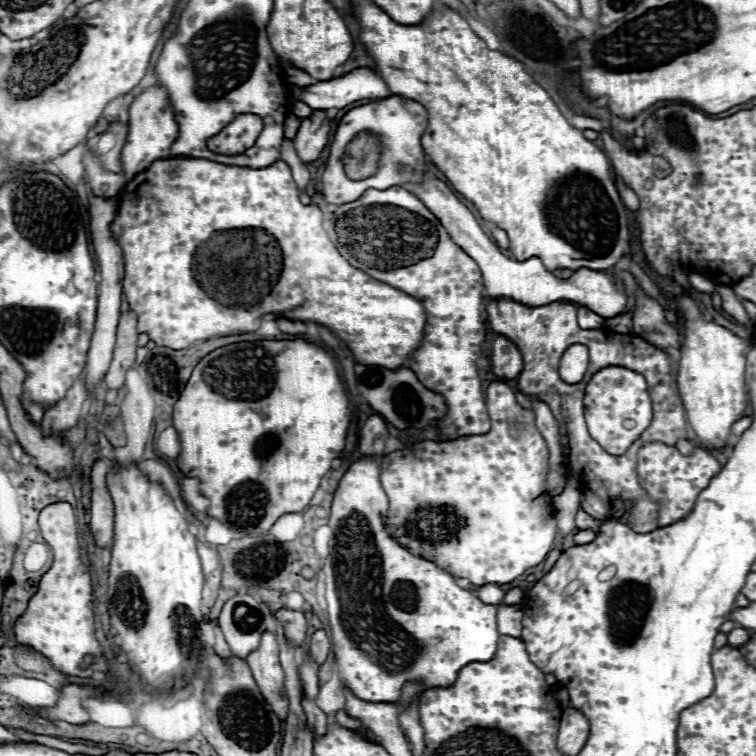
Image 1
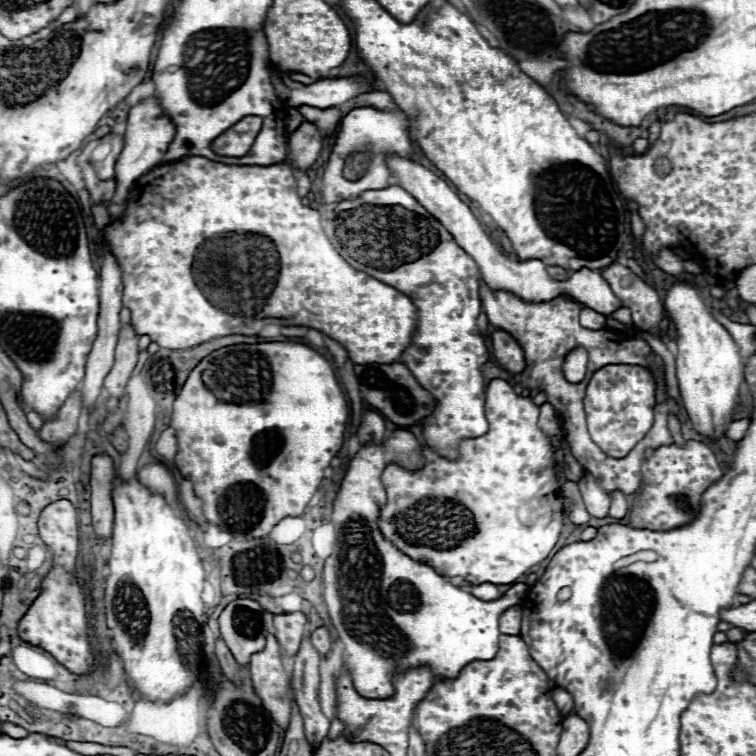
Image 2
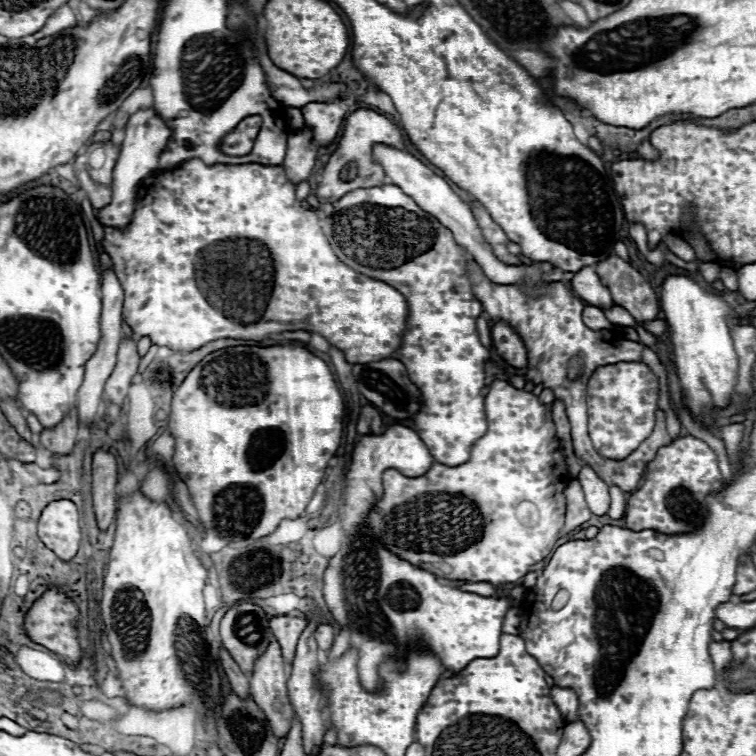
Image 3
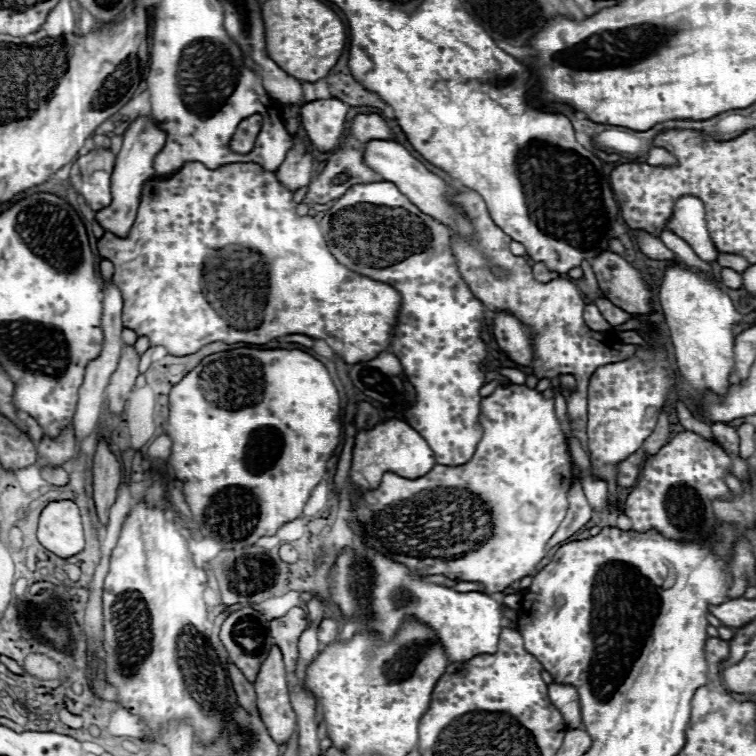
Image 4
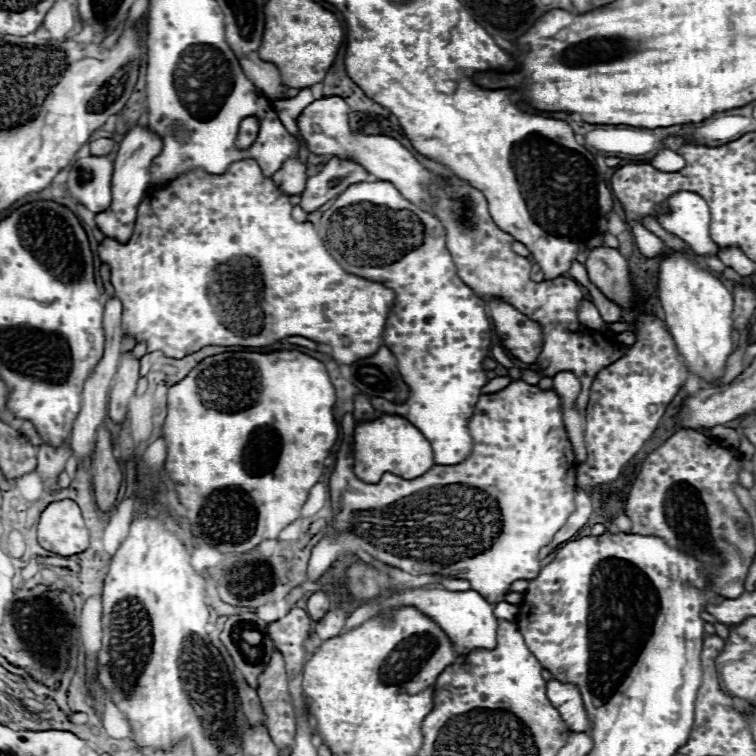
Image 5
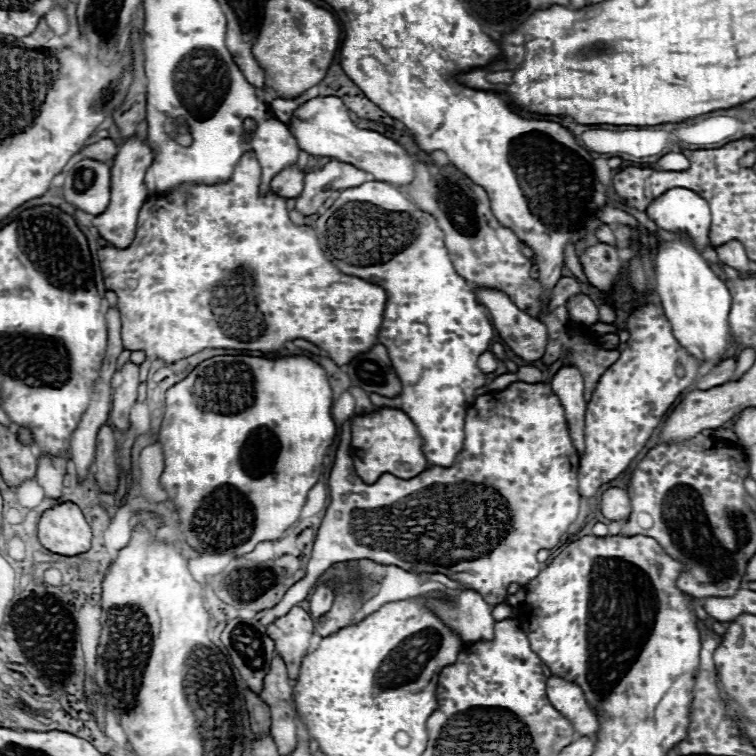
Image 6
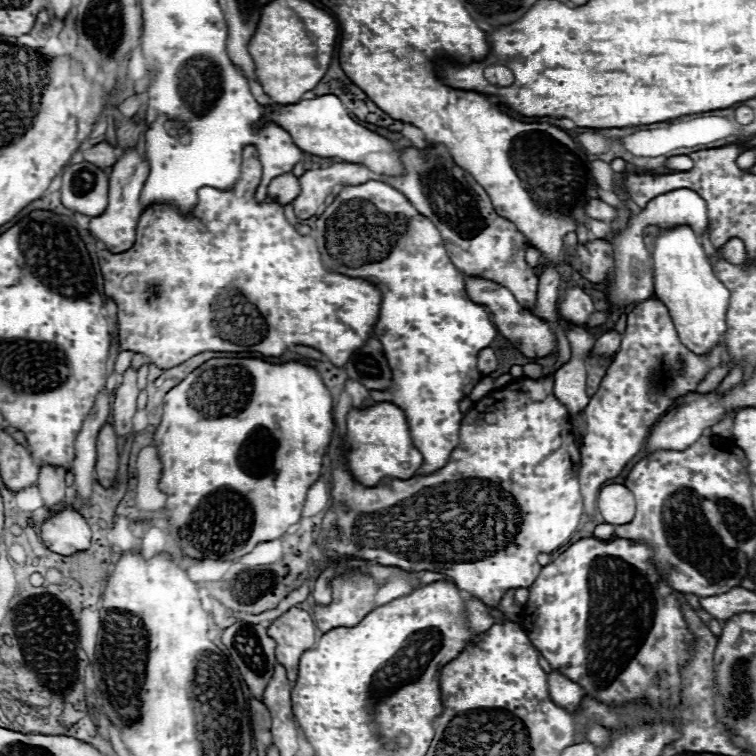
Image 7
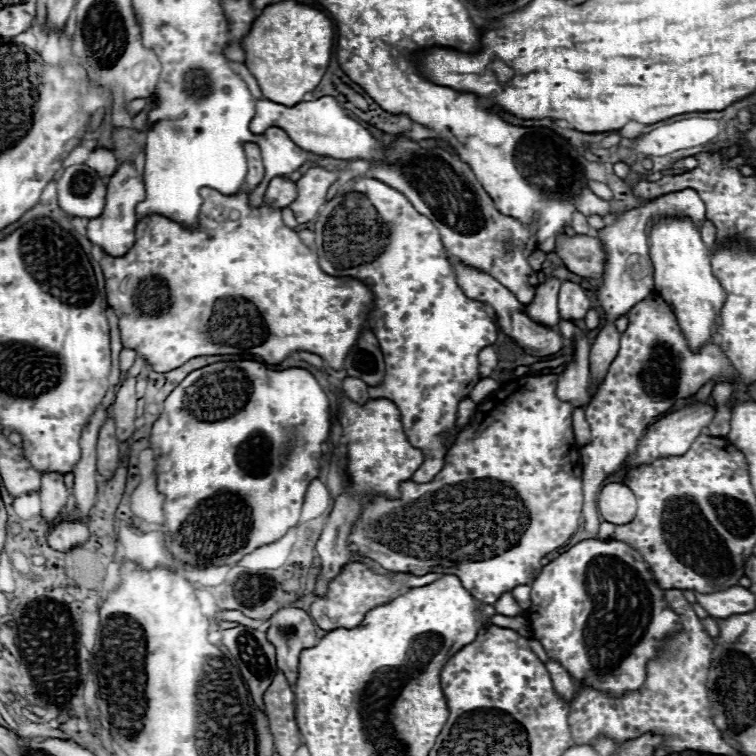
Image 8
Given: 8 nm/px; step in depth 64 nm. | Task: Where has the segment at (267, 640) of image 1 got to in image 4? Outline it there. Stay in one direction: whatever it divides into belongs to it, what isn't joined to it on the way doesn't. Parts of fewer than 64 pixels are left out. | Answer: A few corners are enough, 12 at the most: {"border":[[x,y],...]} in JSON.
{"border":[[272,646],[256,676],[258,710],[276,744],[296,730],[286,672]]}

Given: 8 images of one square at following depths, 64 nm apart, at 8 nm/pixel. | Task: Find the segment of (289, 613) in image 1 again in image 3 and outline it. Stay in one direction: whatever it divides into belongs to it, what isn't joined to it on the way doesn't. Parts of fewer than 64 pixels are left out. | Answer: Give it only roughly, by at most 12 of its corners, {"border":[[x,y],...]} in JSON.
{"border":[[300,610],[270,620],[270,630],[292,664],[296,642],[308,624]]}

